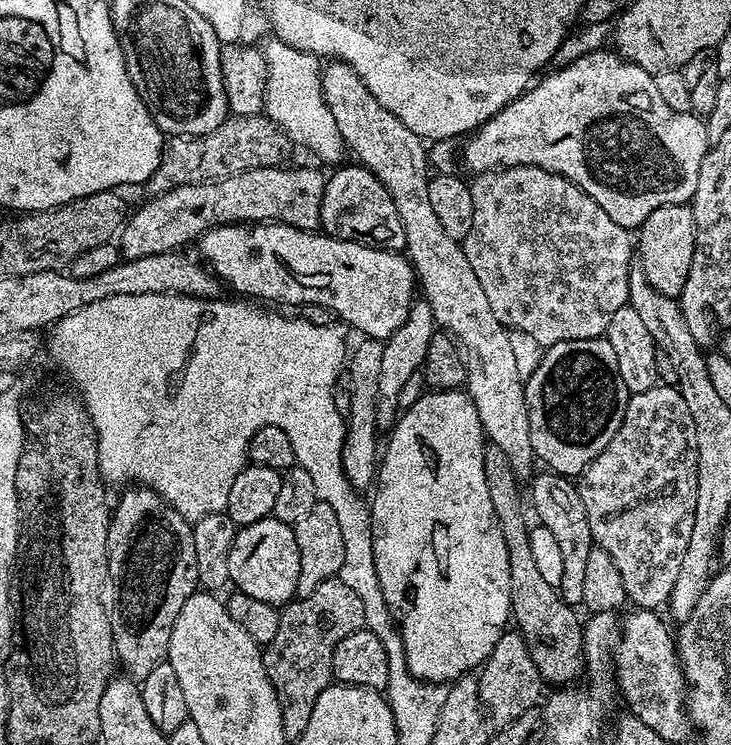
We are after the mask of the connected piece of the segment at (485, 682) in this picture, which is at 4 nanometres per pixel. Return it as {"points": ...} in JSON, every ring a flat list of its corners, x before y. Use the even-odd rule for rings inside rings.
{"points":[[506,630,500,635,494,650,478,672,483,711,487,719,496,726,514,723,522,714,533,711,542,700,542,681,538,674,538,666,534,666,527,639,519,631,516,632]]}

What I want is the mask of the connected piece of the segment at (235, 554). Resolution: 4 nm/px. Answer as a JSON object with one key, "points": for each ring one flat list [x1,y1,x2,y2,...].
{"points":[[270,515,237,531,230,550,230,581,235,591,250,594,258,602,283,606,296,596,299,573,298,542,293,525]]}

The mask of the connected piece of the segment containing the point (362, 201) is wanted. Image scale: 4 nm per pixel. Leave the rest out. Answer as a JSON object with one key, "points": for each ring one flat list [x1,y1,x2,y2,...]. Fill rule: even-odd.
{"points":[[368,168,335,169,333,176,324,181,324,193,320,210,320,228,323,235,333,236,339,240,349,240,359,244,370,244,374,248,400,250,404,248,406,234,402,230,402,218,398,218,398,210,387,190,374,178]]}

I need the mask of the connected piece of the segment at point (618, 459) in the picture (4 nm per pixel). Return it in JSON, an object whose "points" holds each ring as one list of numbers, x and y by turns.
{"points":[[657,383,655,388,631,393,622,408,624,417,610,442,605,444,602,454,588,463,587,468,578,477,578,491,582,498,582,506,586,506,586,518,590,518,590,534,595,547,606,550,610,554,614,566,618,566,618,574,622,574,622,586,629,605,636,608,660,610,667,605,676,585,678,572,682,566,682,558,686,554,686,546,690,546,690,534,694,534,694,514,698,506,698,454,696,453,696,435,694,434,694,418,690,418,690,410,686,406,686,398,682,398,680,389,670,385]]}

